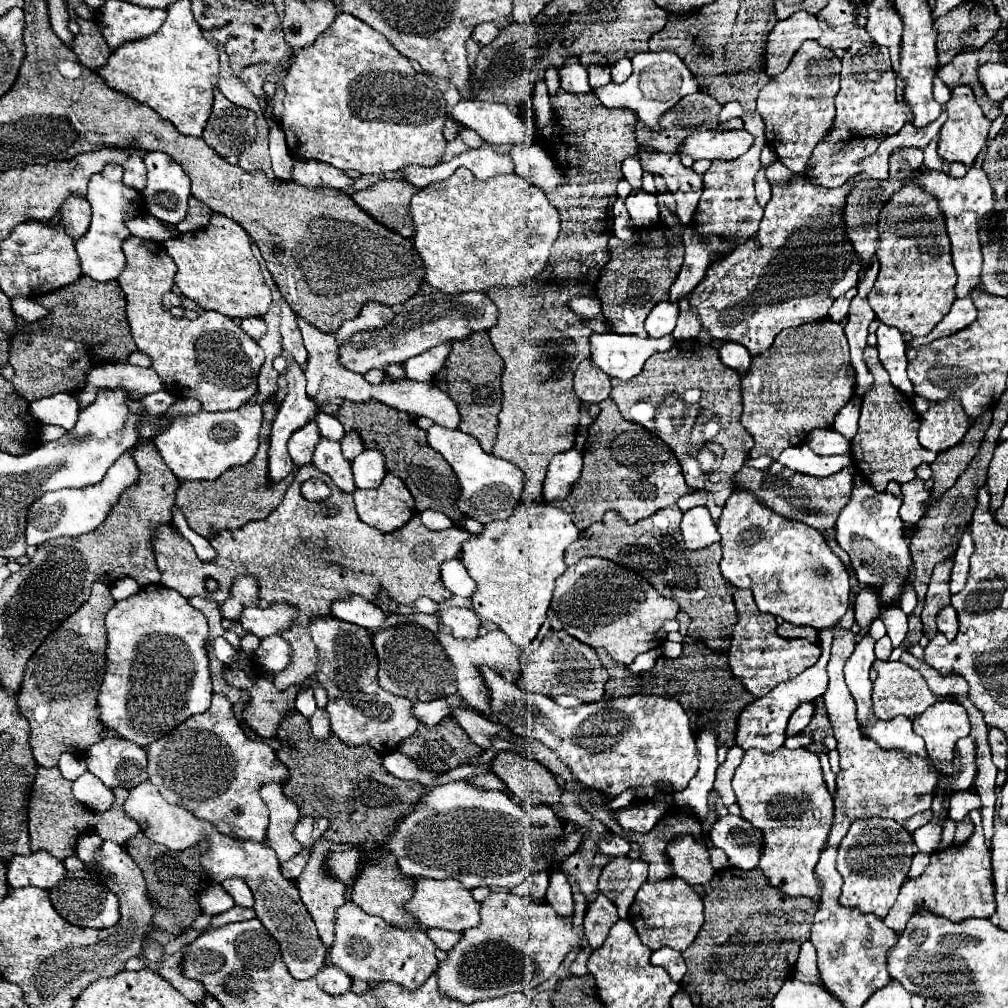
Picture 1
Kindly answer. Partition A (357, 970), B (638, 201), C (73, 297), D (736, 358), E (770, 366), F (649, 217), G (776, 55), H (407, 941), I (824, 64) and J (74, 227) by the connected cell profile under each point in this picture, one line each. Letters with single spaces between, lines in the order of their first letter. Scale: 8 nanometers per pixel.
A H
B F
C
D
E
G
I
J

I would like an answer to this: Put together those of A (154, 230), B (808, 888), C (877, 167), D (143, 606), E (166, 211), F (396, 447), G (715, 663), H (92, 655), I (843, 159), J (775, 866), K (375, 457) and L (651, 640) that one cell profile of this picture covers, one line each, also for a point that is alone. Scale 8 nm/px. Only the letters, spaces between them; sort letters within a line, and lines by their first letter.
A
B J
C
D
E
F
G
H
I
K
L

